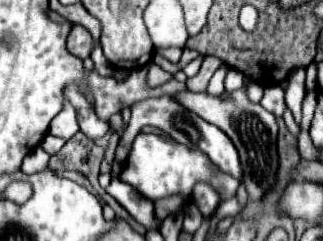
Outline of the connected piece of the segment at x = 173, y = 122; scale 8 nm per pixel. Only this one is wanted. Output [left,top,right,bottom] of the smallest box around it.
[121,95,241,179]

